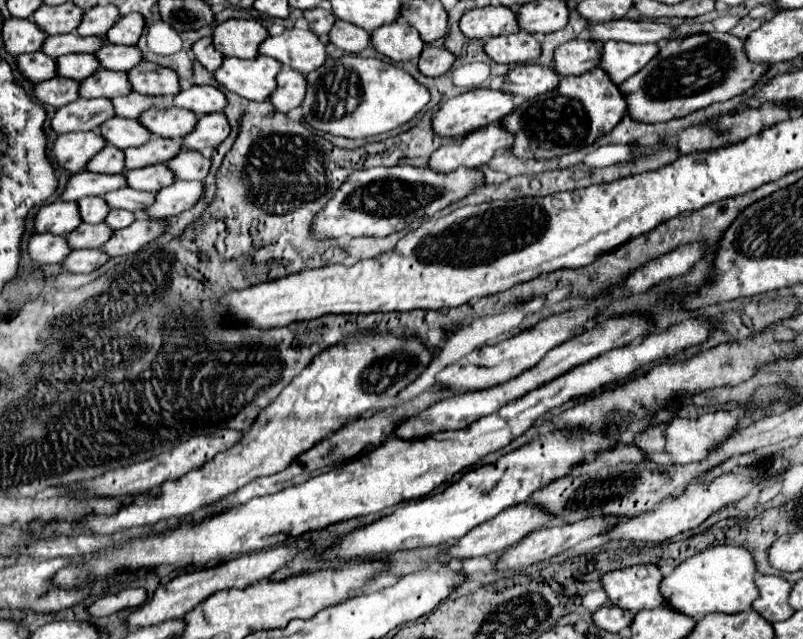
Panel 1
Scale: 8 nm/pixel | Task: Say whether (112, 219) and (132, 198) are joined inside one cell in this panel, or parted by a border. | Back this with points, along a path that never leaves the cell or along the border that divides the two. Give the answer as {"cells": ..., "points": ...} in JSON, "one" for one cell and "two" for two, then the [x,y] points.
{"cells":"two","points":[[111,209],[125,209],[139,216]]}

